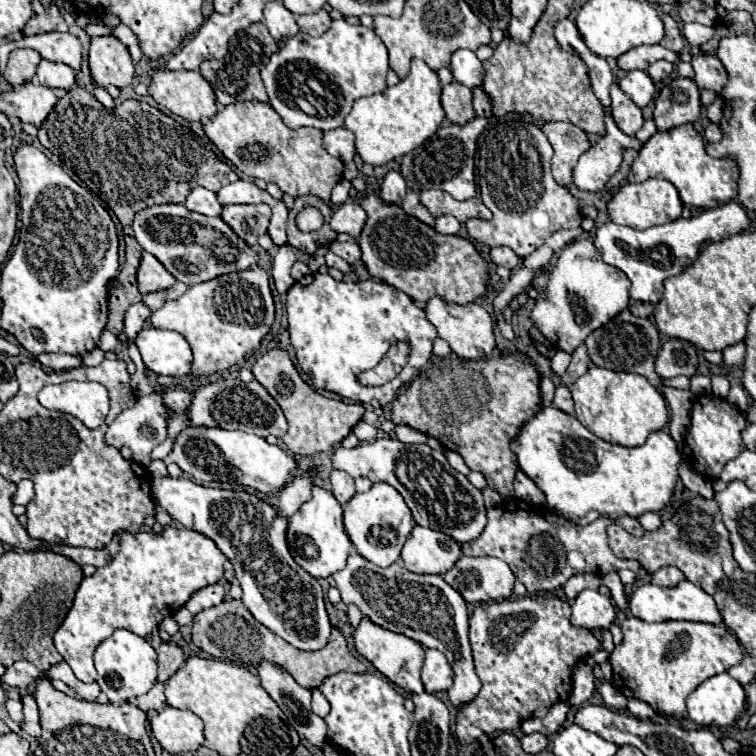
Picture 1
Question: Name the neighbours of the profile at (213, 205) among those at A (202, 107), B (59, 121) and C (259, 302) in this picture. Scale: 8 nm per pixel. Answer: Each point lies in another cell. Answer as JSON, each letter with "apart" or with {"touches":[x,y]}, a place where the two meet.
{"A":"apart","B":{"touches":[198,185]},"C":"apart"}

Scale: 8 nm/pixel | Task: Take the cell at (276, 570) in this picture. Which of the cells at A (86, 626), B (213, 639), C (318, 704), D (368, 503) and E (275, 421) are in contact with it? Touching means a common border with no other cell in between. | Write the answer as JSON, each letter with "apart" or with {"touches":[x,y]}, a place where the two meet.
{"A":{"touches":[204,535]},"B":{"touches":[282,637]},"C":"apart","D":"apart","E":"apart"}

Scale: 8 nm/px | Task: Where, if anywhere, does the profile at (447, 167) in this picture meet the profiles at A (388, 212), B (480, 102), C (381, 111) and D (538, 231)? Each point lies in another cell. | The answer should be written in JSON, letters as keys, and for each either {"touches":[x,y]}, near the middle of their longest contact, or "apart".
{"A":"apart","B":{"touches":[483,117]},"C":{"touches":[423,142]},"D":{"touches":[475,158]}}

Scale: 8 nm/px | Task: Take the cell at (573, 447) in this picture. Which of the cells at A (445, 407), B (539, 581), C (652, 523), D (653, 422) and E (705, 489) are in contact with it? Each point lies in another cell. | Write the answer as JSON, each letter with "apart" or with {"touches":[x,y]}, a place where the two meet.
{"A":{"touches":[519,433]},"B":{"touches":[575,522]},"C":{"touches":[647,512]},"D":{"touches":[614,443]},"E":{"touches":[678,470]}}

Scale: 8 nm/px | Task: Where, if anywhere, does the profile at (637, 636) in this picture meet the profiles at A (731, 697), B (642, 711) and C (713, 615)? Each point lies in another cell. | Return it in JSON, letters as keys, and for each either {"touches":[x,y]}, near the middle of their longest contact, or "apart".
{"A":{"touches":[696,687]},"B":{"touches":[646,702]},"C":{"touches":[673,619]}}

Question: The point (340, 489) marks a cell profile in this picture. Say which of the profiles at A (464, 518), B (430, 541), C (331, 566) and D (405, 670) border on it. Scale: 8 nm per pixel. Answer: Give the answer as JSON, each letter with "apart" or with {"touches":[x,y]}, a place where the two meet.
{"A":{"touches":[345,471]},"B":"apart","C":{"touches":[336,498]},"D":"apart"}

